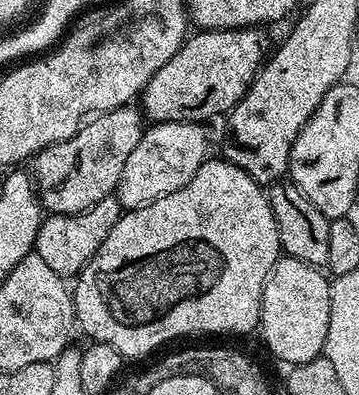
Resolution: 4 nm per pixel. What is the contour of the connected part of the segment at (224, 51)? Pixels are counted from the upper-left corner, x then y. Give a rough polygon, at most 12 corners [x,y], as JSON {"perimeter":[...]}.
{"perimeter":[[261,28],[207,29],[140,94],[150,123],[229,114],[267,56]]}

